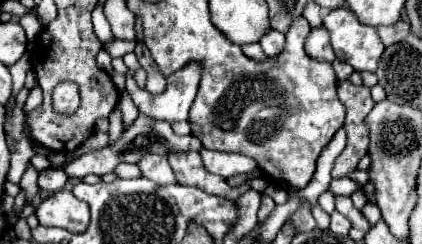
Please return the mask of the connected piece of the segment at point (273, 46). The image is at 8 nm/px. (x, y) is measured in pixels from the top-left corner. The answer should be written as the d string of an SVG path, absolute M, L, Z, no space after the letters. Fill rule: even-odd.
M270 29L268 35L264 35L264 39L260 39L260 45L268 57L274 57L284 49L284 41L286 41L286 37L280 31Z

